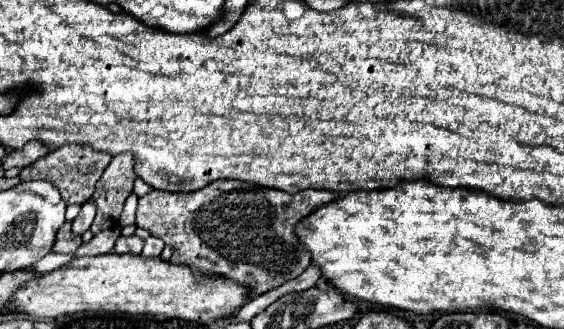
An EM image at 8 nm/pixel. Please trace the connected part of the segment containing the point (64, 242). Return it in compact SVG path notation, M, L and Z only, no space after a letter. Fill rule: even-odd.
M66 222L60 230L58 230L58 236L56 236L56 244L54 244L54 252L60 252L60 254L74 254L78 250L78 246L82 244L82 238L72 234L70 230L70 222Z

